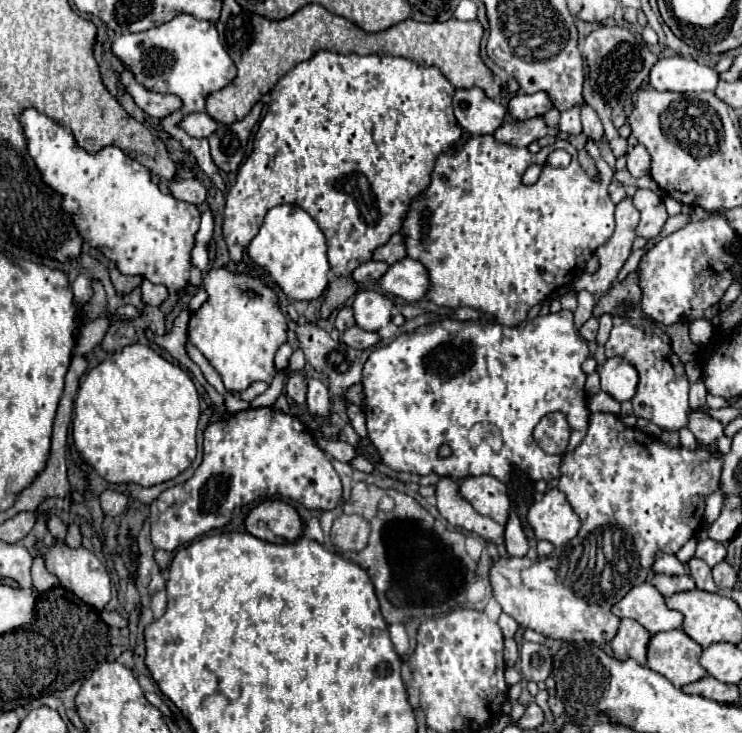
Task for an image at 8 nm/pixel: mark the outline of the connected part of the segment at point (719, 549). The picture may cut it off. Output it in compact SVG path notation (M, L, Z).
M708 538L704 542L698 542L698 550L696 550L694 558L702 558L708 566L714 566L726 558L726 548L724 548L724 544Z

